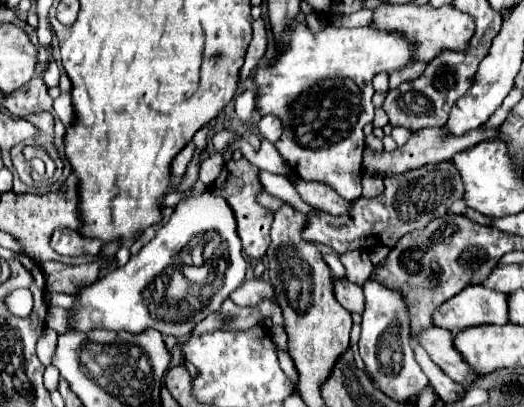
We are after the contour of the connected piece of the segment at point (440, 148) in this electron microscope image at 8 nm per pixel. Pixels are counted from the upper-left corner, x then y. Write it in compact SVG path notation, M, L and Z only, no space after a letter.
M437 126L437 128L421 128L419 132L415 132L411 136L411 140L397 148L395 152L373 152L373 150L365 150L365 156L363 156L363 168L365 170L371 170L373 174L381 174L381 176L389 176L389 174L401 174L401 172L407 172L407 170L413 170L413 168L421 168L425 164L435 164L435 162L441 162L441 160L451 160L457 152L463 152L463 150L469 150L473 148L475 144L483 142L483 140L493 140L493 138L499 138L501 132L499 128L475 128L467 134L461 134L461 136L455 136L455 134L449 134L445 126Z

